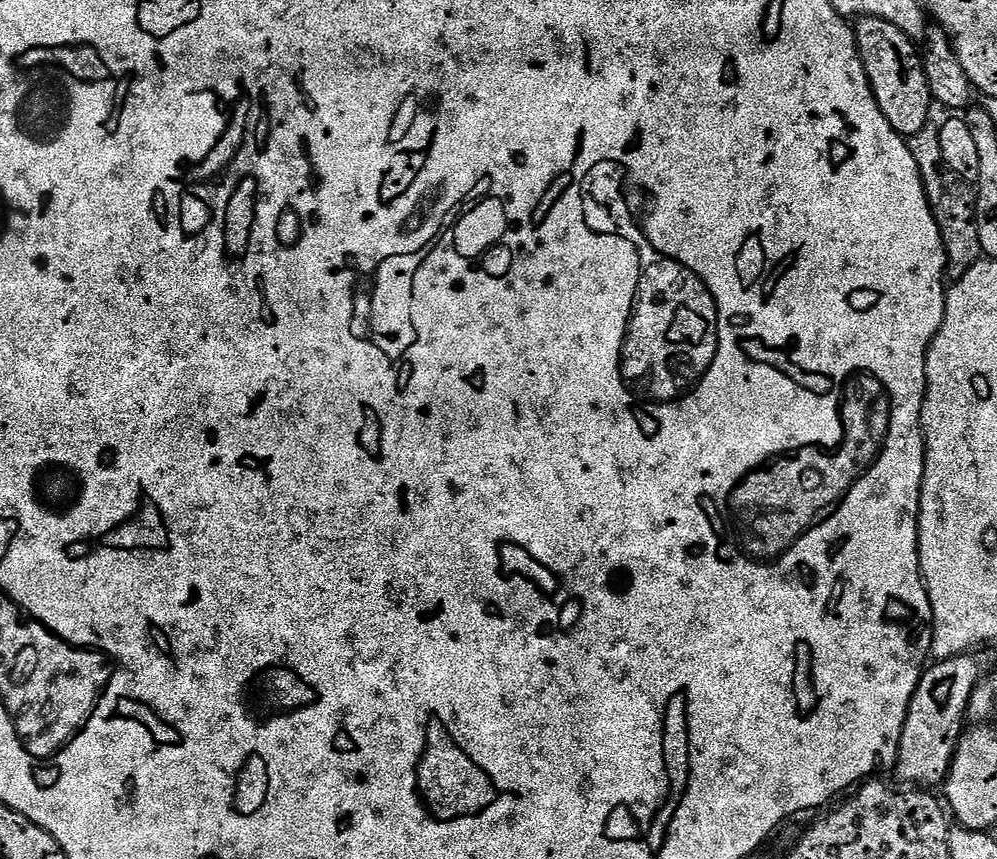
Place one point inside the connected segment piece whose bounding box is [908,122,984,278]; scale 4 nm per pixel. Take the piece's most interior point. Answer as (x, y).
(952, 200)

